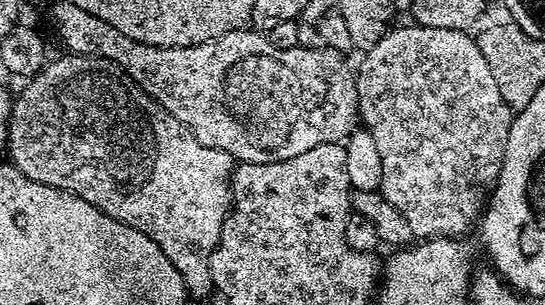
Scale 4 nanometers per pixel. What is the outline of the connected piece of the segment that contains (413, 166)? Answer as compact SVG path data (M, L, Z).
M409 23L402 29L390 28L373 46L366 48L361 66L356 66L357 79L357 112L364 128L375 139L375 147L379 150L379 159L383 159L383 179L379 192L407 219L414 238L432 239L447 237L450 239L464 238L469 228L478 224L479 218L485 212L485 206L492 194L497 176L503 167L503 155L507 147L507 135L513 126L514 110L503 99L495 77L491 75L489 61L483 59L483 51L478 47L476 40L463 30L439 30L436 27L425 27L416 23Z

